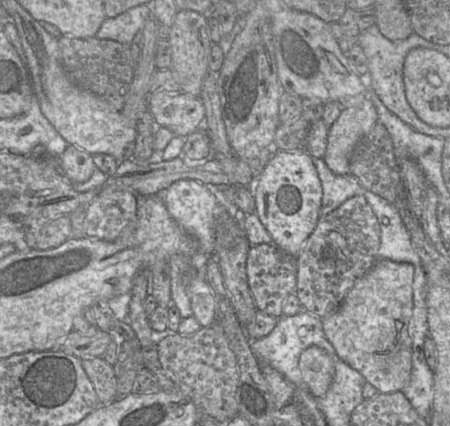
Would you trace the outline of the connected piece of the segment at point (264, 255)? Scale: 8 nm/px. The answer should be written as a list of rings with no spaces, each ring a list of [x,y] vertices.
[[[274,243],[251,246],[247,258],[247,277],[257,311],[280,318],[284,300],[295,293],[298,264],[293,257]]]

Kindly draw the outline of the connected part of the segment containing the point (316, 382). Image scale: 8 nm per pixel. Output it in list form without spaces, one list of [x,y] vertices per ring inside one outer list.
[[[317,346],[308,347],[301,353],[298,366],[311,395],[315,398],[325,395],[334,378],[334,366],[329,355]]]

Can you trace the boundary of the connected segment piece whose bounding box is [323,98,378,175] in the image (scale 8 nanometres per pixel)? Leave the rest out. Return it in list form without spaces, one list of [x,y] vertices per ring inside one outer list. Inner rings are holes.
[[[368,98],[357,106],[342,110],[329,128],[327,149],[323,157],[334,174],[350,173],[350,156],[354,148],[377,123],[376,107]]]

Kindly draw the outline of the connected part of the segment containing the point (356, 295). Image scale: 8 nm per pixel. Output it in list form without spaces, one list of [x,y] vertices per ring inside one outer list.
[[[378,259],[348,291],[338,309],[322,318],[322,328],[337,355],[380,393],[402,391],[411,375],[408,333],[413,308],[414,266]]]

